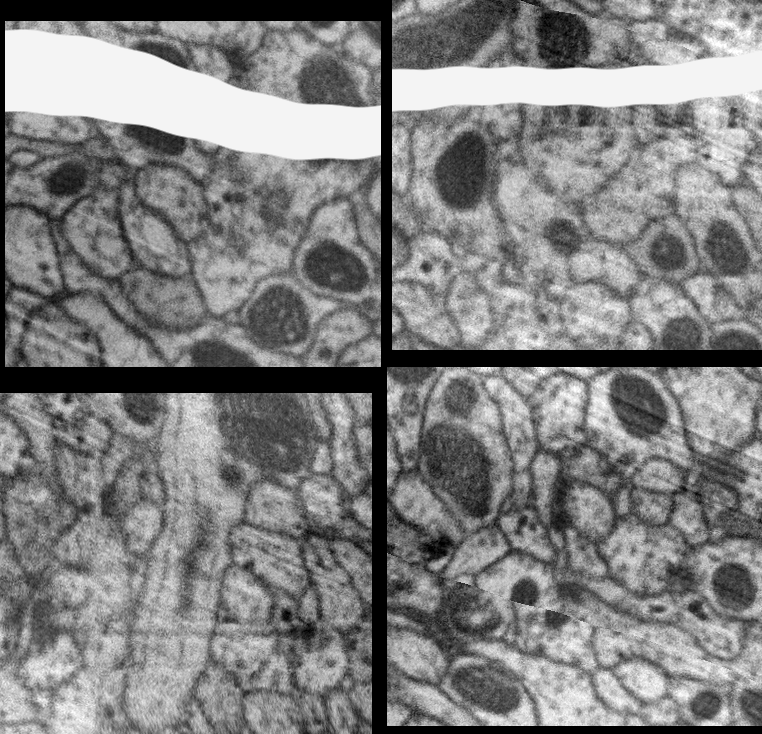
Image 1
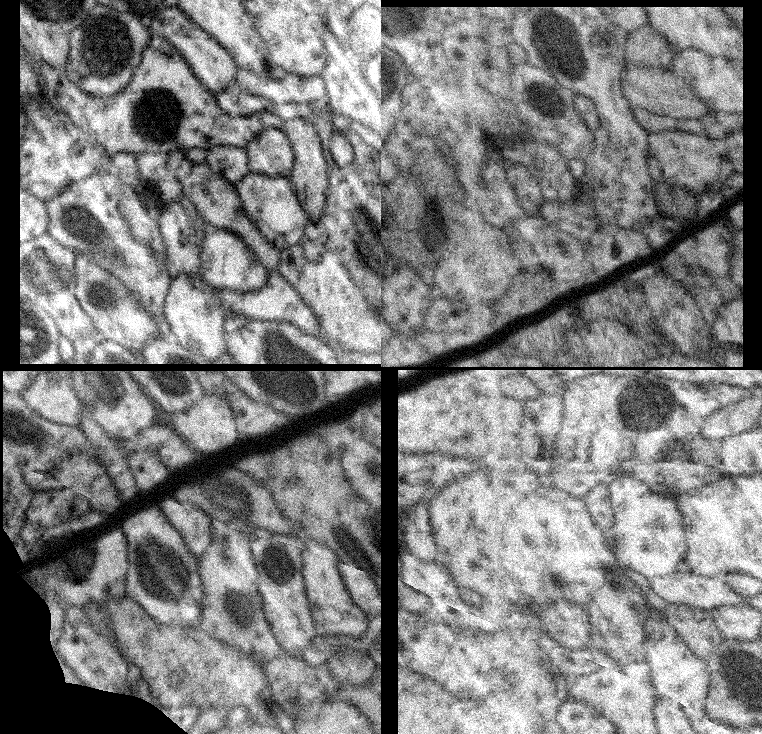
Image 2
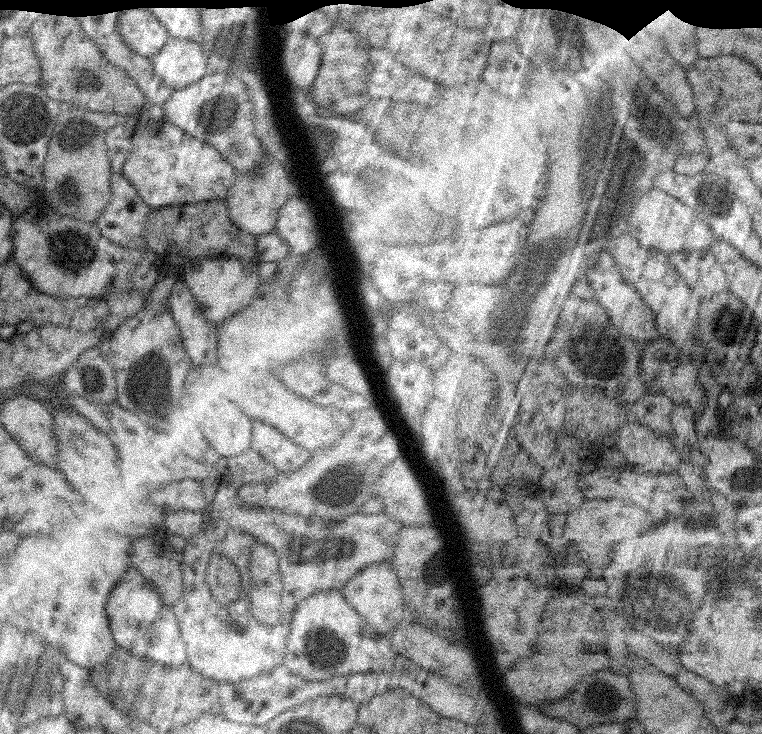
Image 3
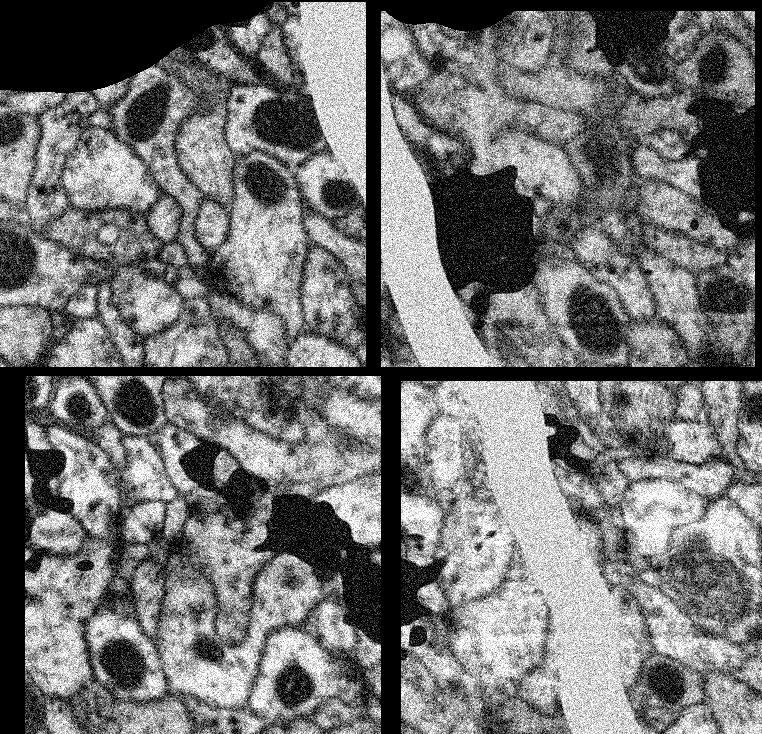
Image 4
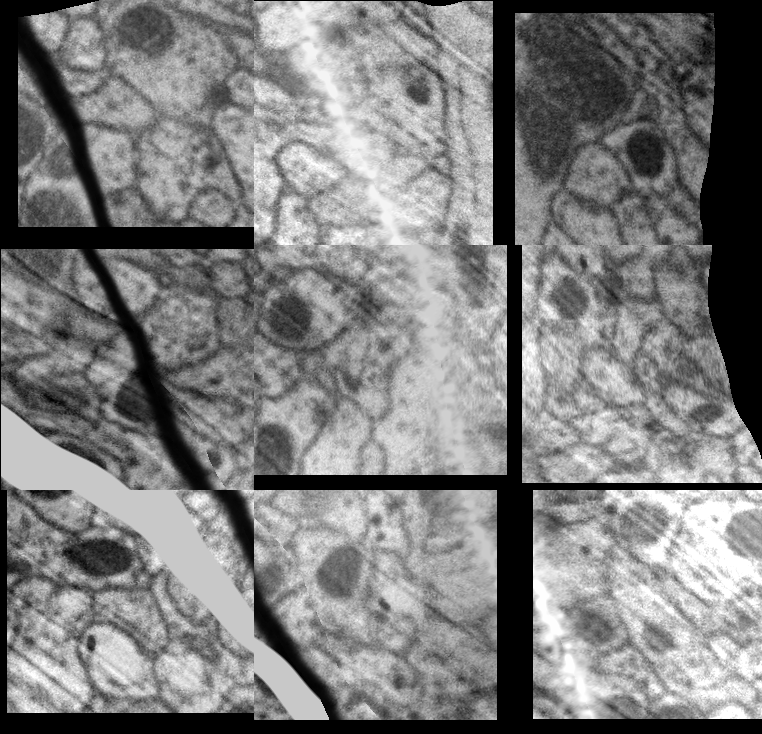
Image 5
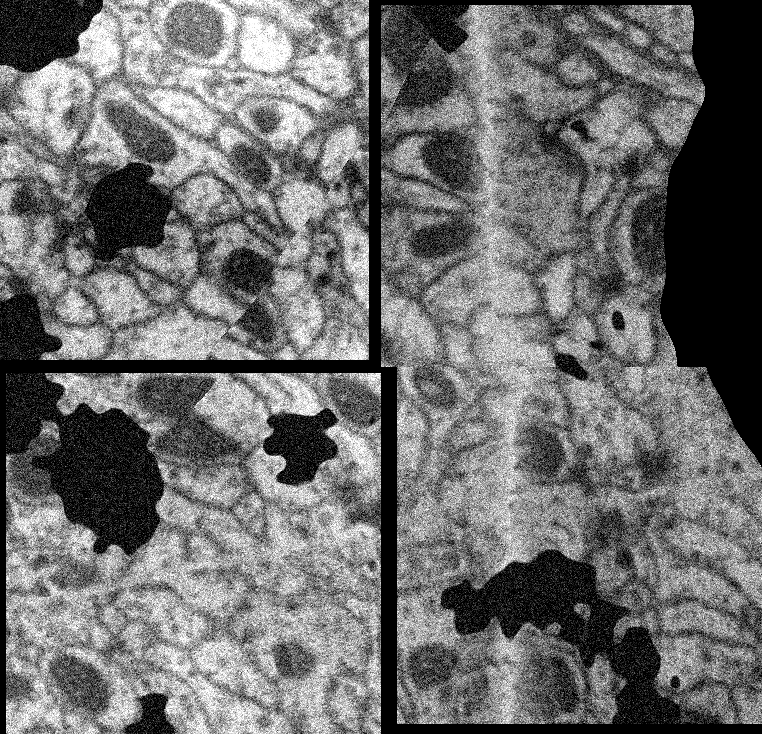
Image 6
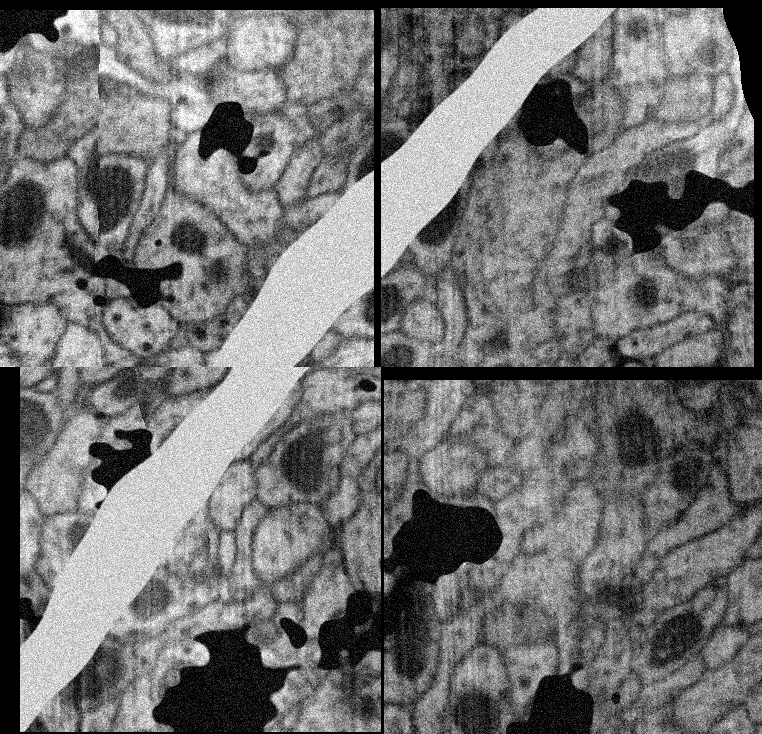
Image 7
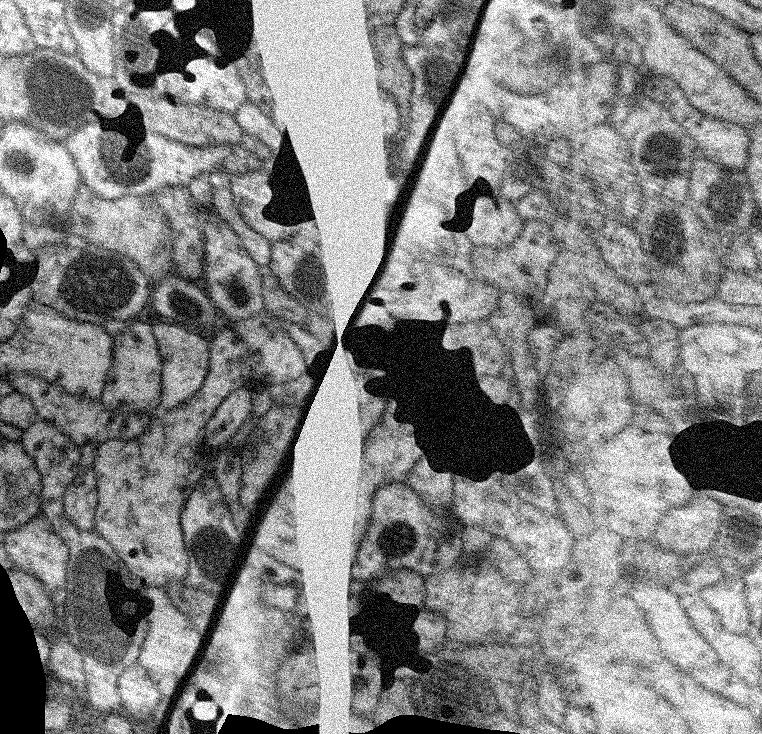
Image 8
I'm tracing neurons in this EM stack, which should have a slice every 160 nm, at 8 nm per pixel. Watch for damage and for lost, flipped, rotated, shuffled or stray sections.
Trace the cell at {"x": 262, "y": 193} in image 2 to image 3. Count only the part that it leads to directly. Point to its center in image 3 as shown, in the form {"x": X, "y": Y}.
{"x": 254, "y": 203}

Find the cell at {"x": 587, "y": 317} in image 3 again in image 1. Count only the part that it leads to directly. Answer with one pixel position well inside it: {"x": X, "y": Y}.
{"x": 264, "y": 659}

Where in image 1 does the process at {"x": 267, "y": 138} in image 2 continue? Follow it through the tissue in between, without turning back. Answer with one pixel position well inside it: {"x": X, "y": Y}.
{"x": 659, "y": 475}

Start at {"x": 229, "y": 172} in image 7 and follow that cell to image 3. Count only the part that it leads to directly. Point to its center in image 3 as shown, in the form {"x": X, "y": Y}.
{"x": 317, "y": 556}

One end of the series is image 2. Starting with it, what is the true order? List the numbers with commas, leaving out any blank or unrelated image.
2, 6, 7, 8, 4, 3, 5, 1

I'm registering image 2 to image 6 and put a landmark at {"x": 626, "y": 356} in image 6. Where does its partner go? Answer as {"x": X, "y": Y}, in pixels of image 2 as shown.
{"x": 366, "y": 712}

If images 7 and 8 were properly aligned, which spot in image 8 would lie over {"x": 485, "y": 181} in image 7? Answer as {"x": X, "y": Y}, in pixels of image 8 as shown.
{"x": 593, "y": 508}

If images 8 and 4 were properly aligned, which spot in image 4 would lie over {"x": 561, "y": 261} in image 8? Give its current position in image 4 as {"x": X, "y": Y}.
{"x": 441, "y": 429}

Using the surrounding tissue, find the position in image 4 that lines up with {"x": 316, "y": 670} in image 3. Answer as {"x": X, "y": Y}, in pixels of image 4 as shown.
{"x": 283, "y": 693}

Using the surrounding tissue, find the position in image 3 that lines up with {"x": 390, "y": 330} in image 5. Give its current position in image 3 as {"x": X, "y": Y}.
{"x": 416, "y": 371}

